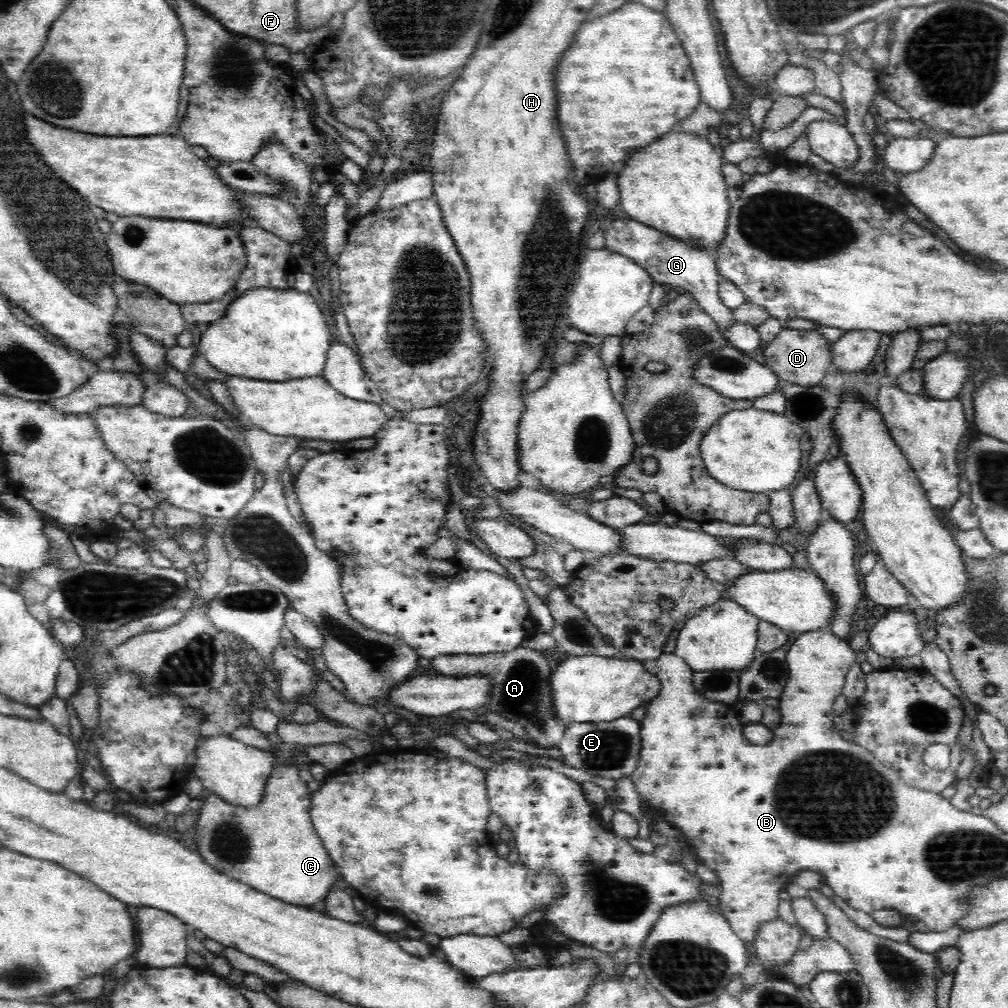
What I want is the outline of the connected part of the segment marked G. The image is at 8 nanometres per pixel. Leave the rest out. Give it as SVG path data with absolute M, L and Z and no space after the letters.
M616 218L616 222L612 222L604 236L606 236L606 248L631 258L669 291L676 292L681 289L689 292L702 310L715 319L722 330L736 323L732 315L733 309L724 306L718 294L721 278L719 271L716 270L716 249L694 247L686 241L664 234L634 218Z

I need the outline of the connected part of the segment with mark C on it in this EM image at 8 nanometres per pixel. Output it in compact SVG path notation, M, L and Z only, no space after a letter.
M283 755L269 774L264 794L256 806L236 806L235 803L226 802L216 793L212 793L199 809L192 834L196 834L196 848L200 856L218 872L236 878L240 882L246 882L256 890L284 900L290 905L298 904L300 907L309 908L318 900L327 898L338 880L339 869L312 824L311 792L308 790L307 782L300 779L298 771L297 758Z

